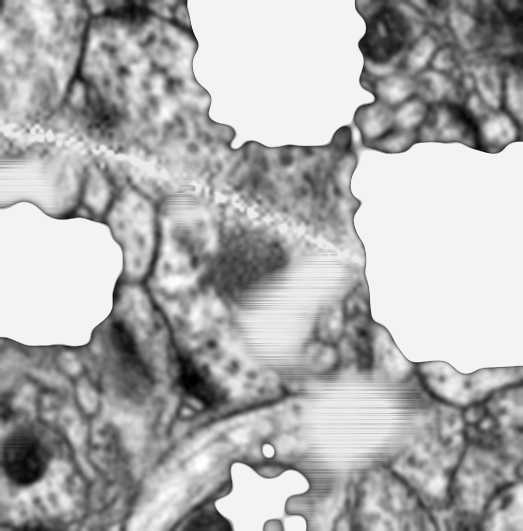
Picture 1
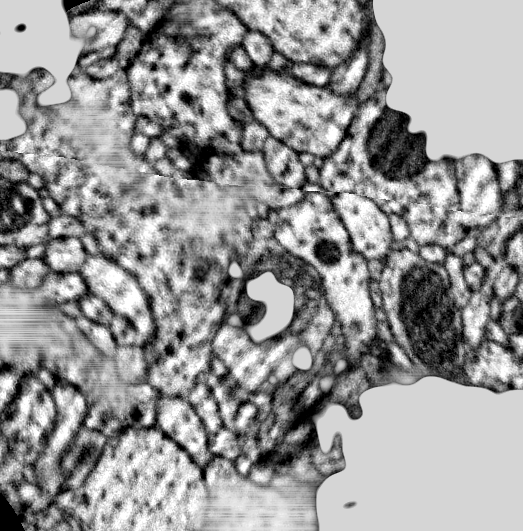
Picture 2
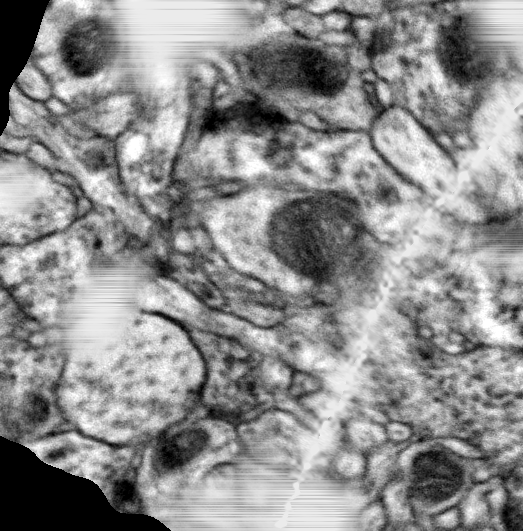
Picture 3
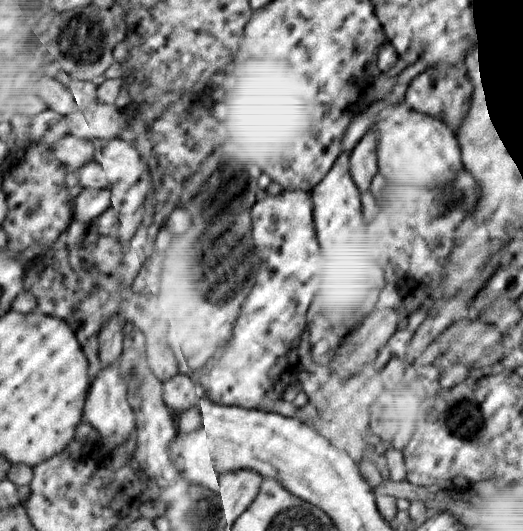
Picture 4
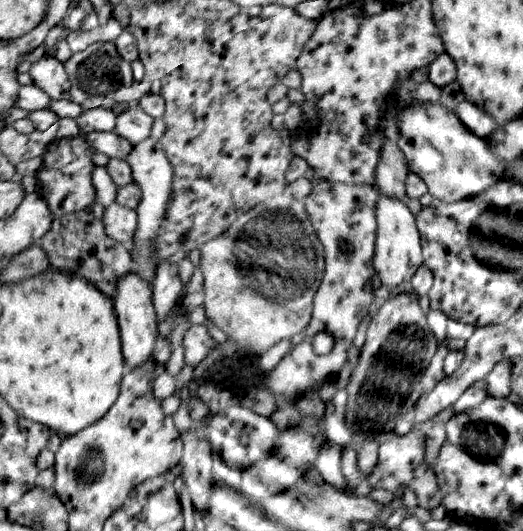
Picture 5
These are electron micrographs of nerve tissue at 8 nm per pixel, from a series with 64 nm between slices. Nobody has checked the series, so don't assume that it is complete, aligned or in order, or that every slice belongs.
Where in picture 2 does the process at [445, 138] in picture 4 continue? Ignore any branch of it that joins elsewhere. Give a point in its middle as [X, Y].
[305, 116]

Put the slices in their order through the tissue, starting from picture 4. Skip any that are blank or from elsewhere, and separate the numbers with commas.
4, 1, 3, 5, 2

